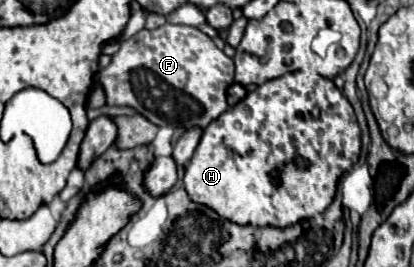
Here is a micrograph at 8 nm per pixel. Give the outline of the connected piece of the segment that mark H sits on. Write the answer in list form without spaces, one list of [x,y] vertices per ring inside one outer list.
[[[295,71],[259,85],[247,93],[243,101],[229,107],[225,113],[221,113],[221,117],[211,121],[185,167],[183,183],[191,201],[213,209],[231,223],[255,227],[289,227],[303,219],[315,217],[331,205],[339,177],[349,169],[349,165],[353,167],[353,163],[357,163],[359,151],[359,125],[351,103],[343,97],[333,81],[319,77],[317,73]]]

